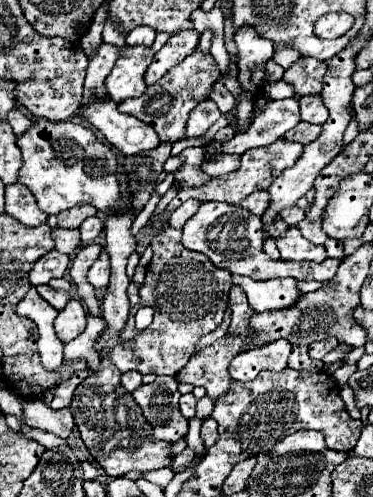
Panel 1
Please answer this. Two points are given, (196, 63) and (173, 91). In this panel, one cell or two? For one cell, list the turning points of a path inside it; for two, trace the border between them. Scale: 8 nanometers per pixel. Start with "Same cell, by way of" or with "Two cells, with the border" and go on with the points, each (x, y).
Same cell, by way of (183, 73)

